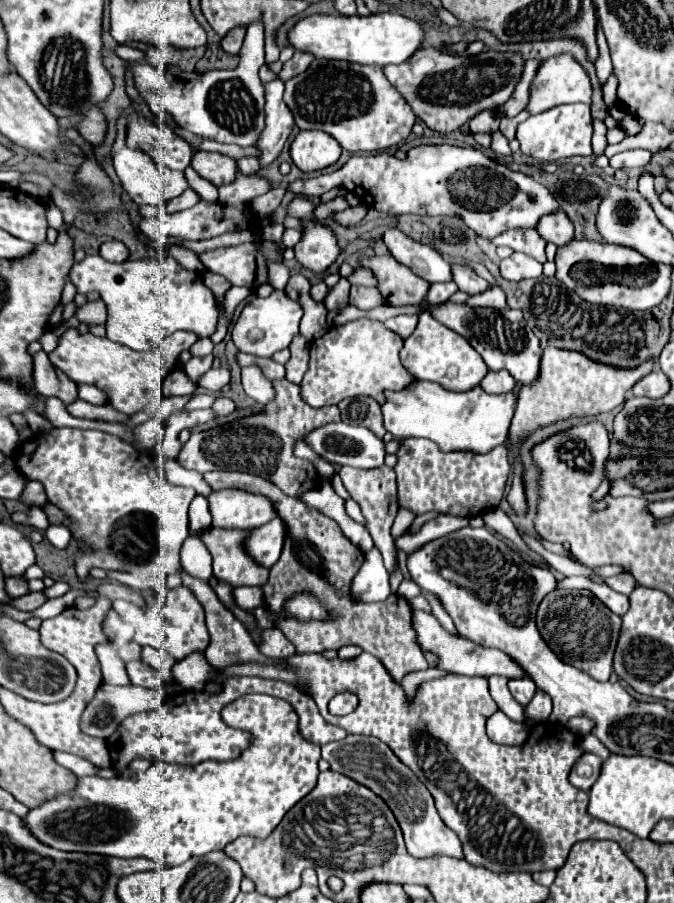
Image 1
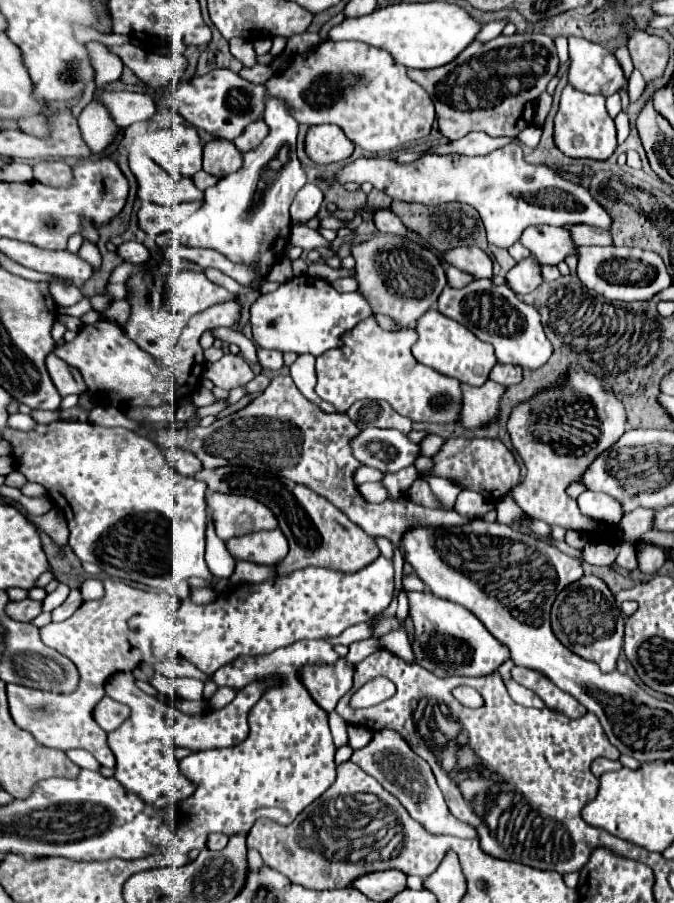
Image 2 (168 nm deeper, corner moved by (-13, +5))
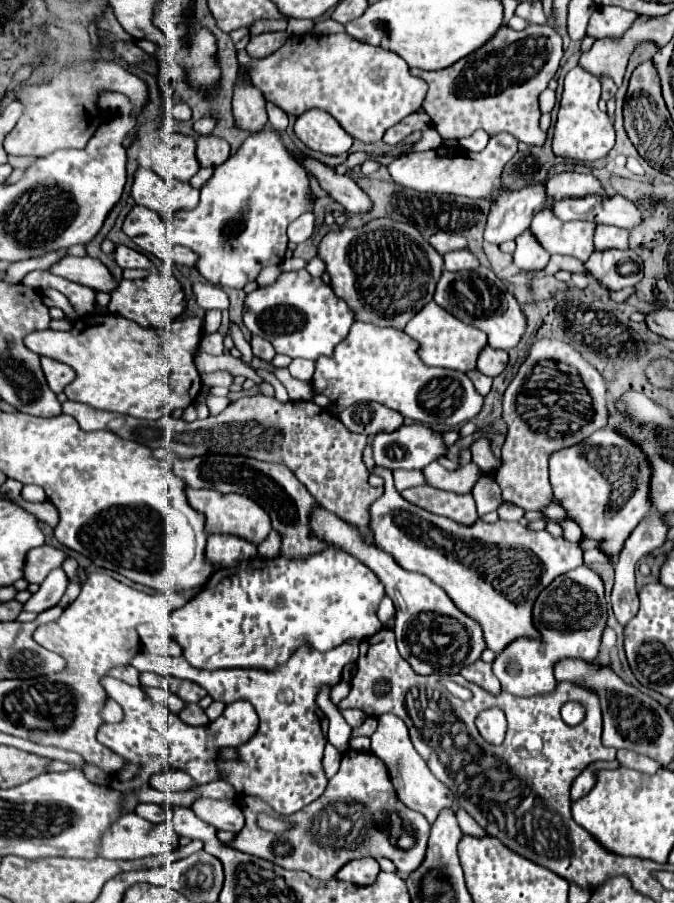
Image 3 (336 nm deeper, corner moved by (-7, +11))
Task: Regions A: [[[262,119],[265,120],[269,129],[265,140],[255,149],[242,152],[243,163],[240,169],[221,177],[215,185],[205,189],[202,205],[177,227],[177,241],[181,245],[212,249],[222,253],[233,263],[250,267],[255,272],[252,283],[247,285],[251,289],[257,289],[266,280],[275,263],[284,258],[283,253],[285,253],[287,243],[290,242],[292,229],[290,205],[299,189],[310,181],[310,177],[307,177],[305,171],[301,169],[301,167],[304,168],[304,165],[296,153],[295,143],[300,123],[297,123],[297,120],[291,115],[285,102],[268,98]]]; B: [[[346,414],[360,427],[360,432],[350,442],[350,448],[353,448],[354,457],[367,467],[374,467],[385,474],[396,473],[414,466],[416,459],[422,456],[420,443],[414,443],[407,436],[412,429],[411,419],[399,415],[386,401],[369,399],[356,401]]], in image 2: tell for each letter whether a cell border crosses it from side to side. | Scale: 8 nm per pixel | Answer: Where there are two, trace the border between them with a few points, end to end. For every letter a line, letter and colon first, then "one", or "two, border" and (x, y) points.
A: one
B: two, border (360, 428), (365, 426), (394, 428), (406, 434)

